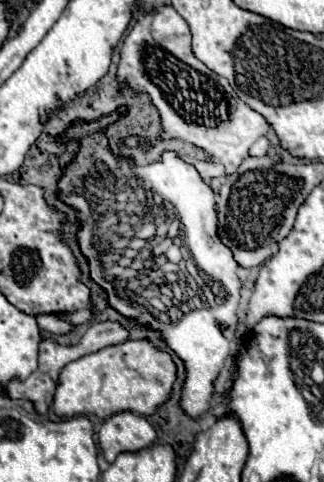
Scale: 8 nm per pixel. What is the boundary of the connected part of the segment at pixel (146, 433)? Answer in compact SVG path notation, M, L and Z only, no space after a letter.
M121 412L105 420L99 430L99 446L105 460L113 462L121 452L139 452L155 444L153 426L139 414Z

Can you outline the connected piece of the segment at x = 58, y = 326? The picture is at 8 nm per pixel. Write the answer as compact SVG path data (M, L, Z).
M41 314L37 316L37 324L41 330L47 330L47 332L53 332L53 334L65 334L71 330L71 324L59 320L55 314Z

